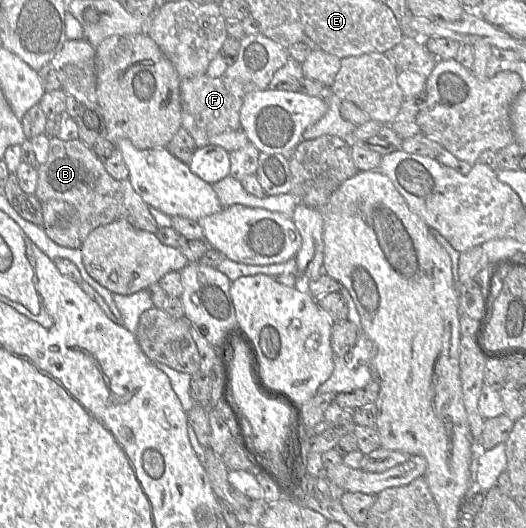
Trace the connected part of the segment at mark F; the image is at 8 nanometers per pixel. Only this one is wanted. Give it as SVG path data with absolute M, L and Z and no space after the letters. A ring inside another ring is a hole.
M262 33L245 35L240 40L238 58L218 78L206 74L181 78L181 126L195 140L197 148L211 144L211 138L226 131L241 129L240 109L245 96L254 91L268 89L268 84L288 60L288 53L281 45Z

